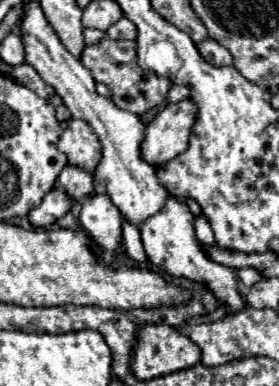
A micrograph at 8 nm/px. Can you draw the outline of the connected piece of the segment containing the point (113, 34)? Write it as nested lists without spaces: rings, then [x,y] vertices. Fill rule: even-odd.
[[[120,18],[114,26],[110,26],[106,30],[106,34],[112,40],[134,40],[138,36],[138,30],[136,30],[134,22],[130,22],[128,18]]]

